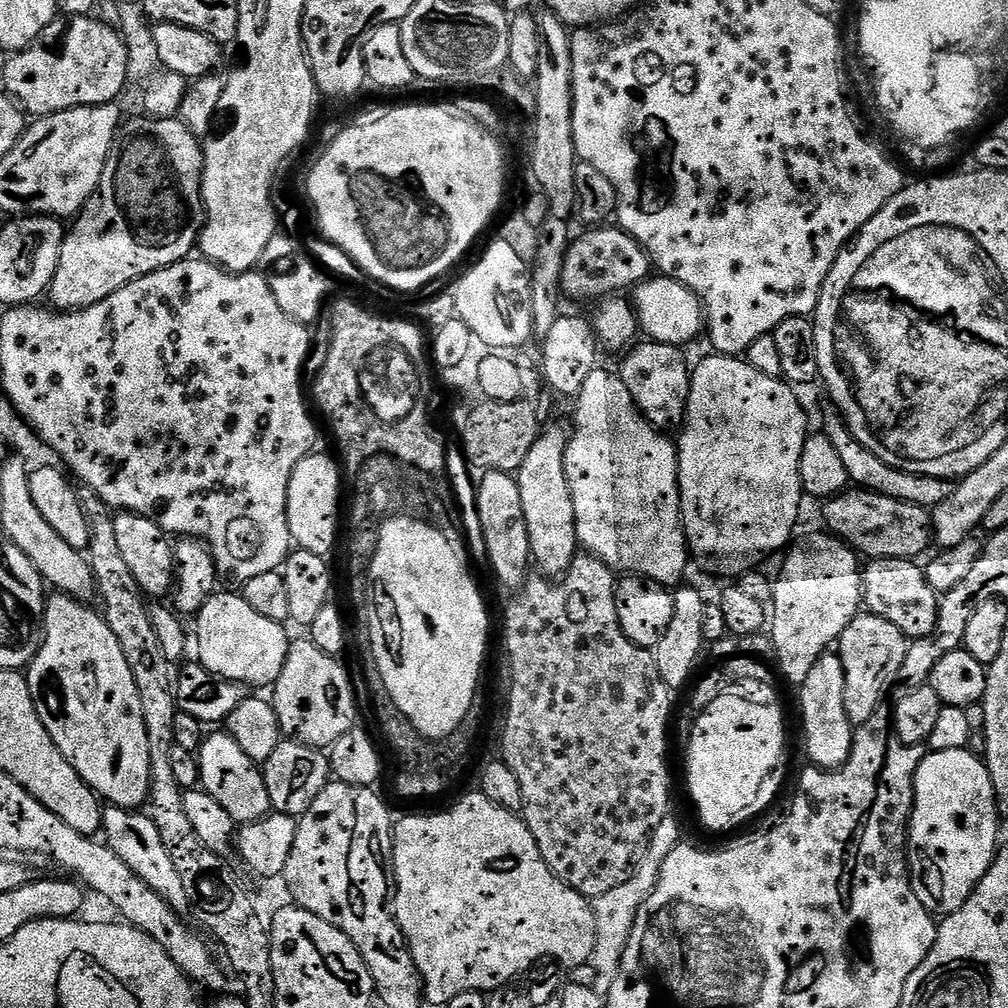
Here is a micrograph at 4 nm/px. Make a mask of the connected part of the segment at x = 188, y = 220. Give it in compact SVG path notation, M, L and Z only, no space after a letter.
M140 114L137 120L124 120L122 127L116 137L116 143L112 152L108 155L106 166L102 170L102 178L100 185L96 187L96 192L84 203L83 210L75 217L73 228L67 229L64 245L62 246L62 254L58 258L58 270L52 279L52 286L48 289L47 299L52 299L51 307L61 312L80 312L83 308L94 306L98 302L102 302L106 298L110 298L110 294L114 294L118 290L122 290L122 286L126 286L130 282L134 282L138 278L142 278L151 272L162 270L166 266L176 264L179 260L189 259L193 255L194 249L197 247L200 231L204 228L204 191L202 190L202 182L204 181L204 149L202 147L201 137L194 135L183 120L179 118L156 118L153 119L147 114Z

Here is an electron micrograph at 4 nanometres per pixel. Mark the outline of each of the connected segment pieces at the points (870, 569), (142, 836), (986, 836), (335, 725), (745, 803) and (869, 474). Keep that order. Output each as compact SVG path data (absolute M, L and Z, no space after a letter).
M869 559L863 565L864 599L863 607L886 622L894 622L898 630L909 641L921 640L936 629L940 602L936 592L926 582L924 568L916 560L874 560Z
M108 806L103 809L104 823L102 825L103 835L106 837L106 843L154 894L162 894L166 902L176 912L187 913L191 909L190 898L186 898L186 885L182 883L182 878L178 870L174 867L174 858L170 858L170 850L166 850L166 842L162 842L162 834L158 834L158 826L154 826L151 815L143 811L130 808L117 808Z
M968 748L929 751L918 766L912 819L908 822L908 870L914 894L937 918L954 914L990 870L1000 836L1001 813L983 759Z
M311 638L293 639L289 643L286 666L282 666L282 674L278 674L276 683L270 688L270 692L272 692L270 699L278 714L280 731L285 737L308 744L311 748L328 750L338 742L338 738L342 738L342 734L357 727L356 696L352 693L352 680L340 663L341 661L337 657L318 650L318 646L314 646Z
M725 694L719 696L710 706L706 706L704 712L695 717L696 725L692 728L692 737L688 740L688 792L692 795L692 804L696 807L696 812L700 815L700 820L712 832L724 832L727 828L736 828L743 820L748 820L752 816L752 811L756 808L756 803L760 800L760 791L764 788L764 783L768 780L768 775L780 764L780 759L784 756L784 716L772 704L755 704L752 700L747 700L744 696L732 696L736 694Z
M828 406L828 409L825 410L822 432L823 435L830 438L830 442L834 442L834 450L838 450L842 463L846 465L849 481L857 489L882 494L886 498L898 498L898 502L910 502L914 506L929 510L936 508L938 502L950 498L954 487L951 479L942 476L915 476L882 462L882 458L878 458L878 454L866 450L866 446L862 446L862 442L858 442L858 438L854 438L854 434L844 423L844 417L835 407Z

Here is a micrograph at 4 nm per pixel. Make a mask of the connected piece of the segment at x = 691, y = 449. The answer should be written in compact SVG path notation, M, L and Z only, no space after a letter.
M711 355L691 369L688 413L678 439L680 513L691 559L716 576L739 578L760 566L767 556L783 553L793 543L792 531L800 520L800 500L805 499L800 481L802 446L810 429L792 384L780 376L754 370L740 356Z

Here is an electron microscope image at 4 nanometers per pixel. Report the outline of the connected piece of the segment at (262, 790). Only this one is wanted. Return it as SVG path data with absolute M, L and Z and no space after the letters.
M216 731L220 732L203 737L203 744L198 751L199 783L203 791L208 792L210 798L219 802L225 808L226 814L230 814L230 818L236 820L237 825L252 824L272 812L270 794L266 794L266 782L261 765L252 760L250 754L246 754L227 731Z

